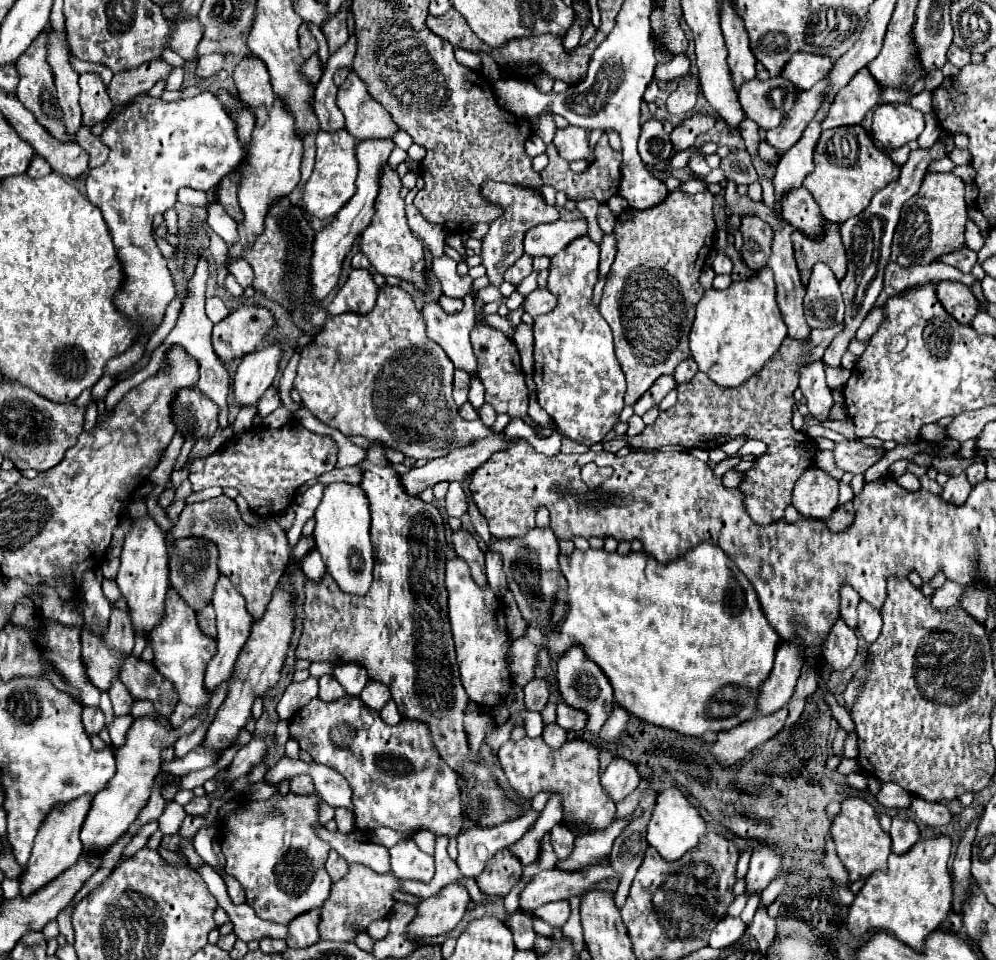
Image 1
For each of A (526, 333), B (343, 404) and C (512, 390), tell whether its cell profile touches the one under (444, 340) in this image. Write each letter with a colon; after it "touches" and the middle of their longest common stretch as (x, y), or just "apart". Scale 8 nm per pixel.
A: apart
B: touches (435, 341)
C: touches (472, 348)

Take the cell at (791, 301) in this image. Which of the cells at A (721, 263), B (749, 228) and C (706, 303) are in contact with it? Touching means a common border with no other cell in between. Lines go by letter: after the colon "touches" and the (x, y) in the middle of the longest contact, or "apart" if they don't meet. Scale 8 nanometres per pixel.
A: apart
B: touches (771, 247)
C: touches (777, 299)

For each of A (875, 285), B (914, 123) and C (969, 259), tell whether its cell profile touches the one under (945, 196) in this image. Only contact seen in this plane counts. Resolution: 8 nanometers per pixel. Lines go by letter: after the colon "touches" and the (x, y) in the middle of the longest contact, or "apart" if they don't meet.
A: touches (901, 212)
B: apart
C: touches (948, 253)

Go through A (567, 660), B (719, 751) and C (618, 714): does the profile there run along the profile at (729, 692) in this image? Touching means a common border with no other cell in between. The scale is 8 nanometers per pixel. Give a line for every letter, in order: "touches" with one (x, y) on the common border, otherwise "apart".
A: touches (595, 663)
B: touches (739, 724)
C: touches (622, 707)

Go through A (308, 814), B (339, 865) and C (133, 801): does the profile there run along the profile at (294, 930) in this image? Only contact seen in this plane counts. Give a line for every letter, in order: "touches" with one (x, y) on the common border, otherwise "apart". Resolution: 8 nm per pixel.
A: touches (303, 912)
B: apart
C: apart

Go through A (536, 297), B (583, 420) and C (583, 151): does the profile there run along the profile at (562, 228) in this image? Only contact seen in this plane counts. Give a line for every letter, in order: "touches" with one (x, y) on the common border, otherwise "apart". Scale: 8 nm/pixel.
A: apart
B: touches (567, 245)
C: apart

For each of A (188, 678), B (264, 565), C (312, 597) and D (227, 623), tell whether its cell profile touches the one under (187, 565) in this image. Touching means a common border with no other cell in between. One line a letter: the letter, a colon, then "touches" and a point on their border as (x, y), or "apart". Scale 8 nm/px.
A: touches (183, 598)
B: touches (208, 540)
C: apart
D: touches (214, 587)

